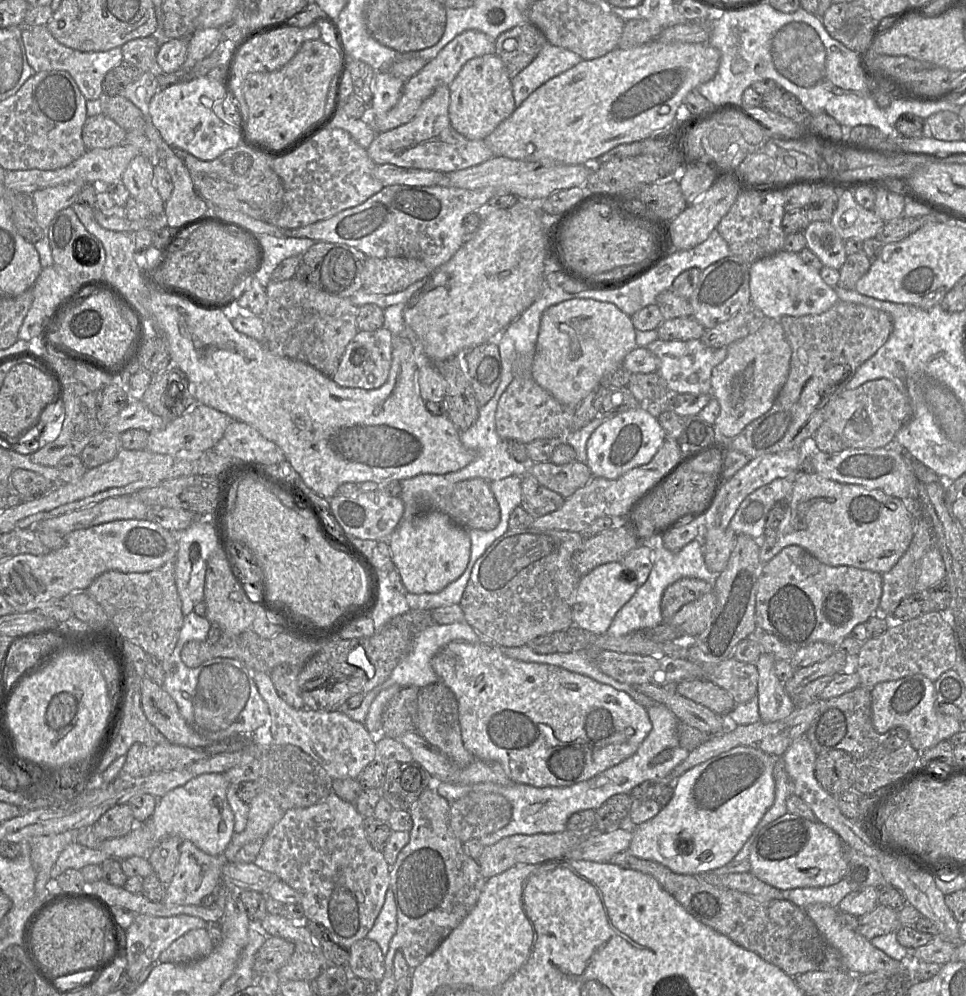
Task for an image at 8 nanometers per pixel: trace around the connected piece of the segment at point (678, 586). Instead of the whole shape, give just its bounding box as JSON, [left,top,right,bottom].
[661,578,713,621]

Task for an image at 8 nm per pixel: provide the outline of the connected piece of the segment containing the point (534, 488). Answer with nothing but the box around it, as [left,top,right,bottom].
[520,477,564,519]

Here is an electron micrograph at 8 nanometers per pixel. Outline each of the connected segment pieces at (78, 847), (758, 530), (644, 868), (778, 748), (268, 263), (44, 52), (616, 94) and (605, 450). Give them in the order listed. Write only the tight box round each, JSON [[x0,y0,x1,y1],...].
[[51,842,109,879],[729,473,797,541],[610,850,843,977],[650,701,819,795],[259,235,315,273],[22,25,124,100],[485,40,720,166],[586,407,665,480]]

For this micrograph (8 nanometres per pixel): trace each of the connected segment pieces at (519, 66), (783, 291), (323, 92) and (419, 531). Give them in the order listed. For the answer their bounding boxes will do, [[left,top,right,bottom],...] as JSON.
[[495,22,546,79],[750,249,839,320],[243,39,342,151],[388,511,471,594]]

